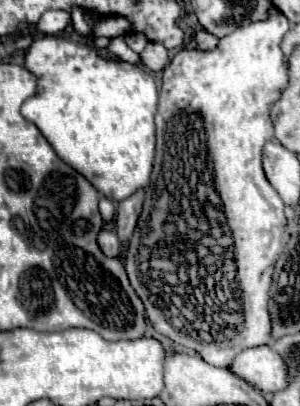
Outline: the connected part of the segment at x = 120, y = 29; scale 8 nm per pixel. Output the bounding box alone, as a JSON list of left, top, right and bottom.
[94,16,132,36]

